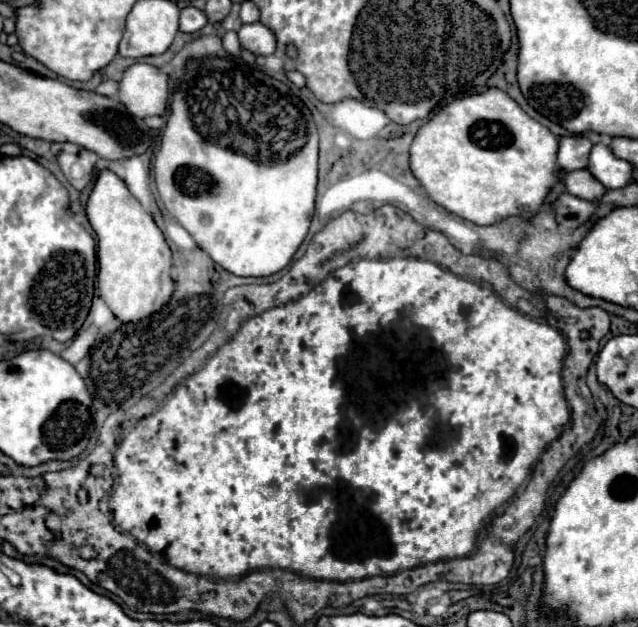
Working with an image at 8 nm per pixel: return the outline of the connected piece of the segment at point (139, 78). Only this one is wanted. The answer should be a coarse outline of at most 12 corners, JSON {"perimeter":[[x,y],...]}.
{"perimeter":[[134,63],[120,101],[136,117],[168,111],[168,75]]}

